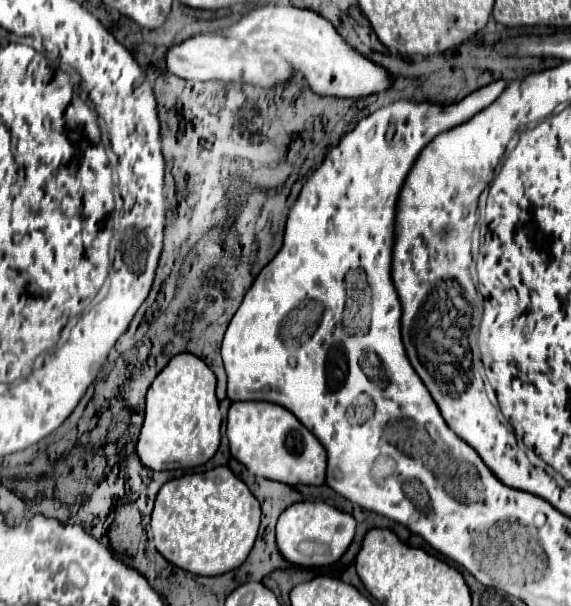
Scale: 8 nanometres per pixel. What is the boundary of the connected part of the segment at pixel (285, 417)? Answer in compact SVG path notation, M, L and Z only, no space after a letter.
M233 402L227 418L227 438L231 456L251 470L255 476L283 482L289 486L299 484L325 484L325 448L321 442L291 414L287 408L271 402Z

